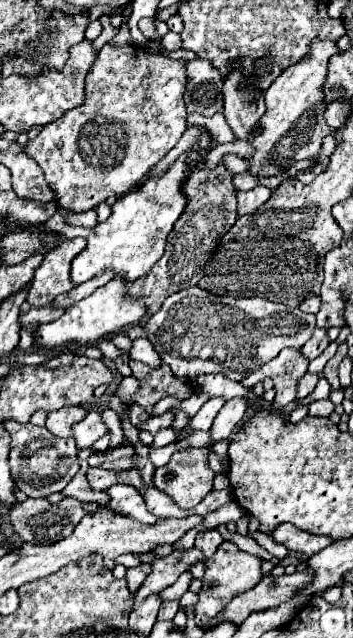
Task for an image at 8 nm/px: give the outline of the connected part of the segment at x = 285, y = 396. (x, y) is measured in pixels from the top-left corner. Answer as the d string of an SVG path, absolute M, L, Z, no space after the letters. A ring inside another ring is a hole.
M282 350L282 354L276 356L270 364L264 364L258 372L246 376L242 380L242 386L252 388L256 382L271 378L277 391L272 407L278 411L296 400L296 382L306 370L308 370L308 360L302 356L302 352L296 354L296 350Z

